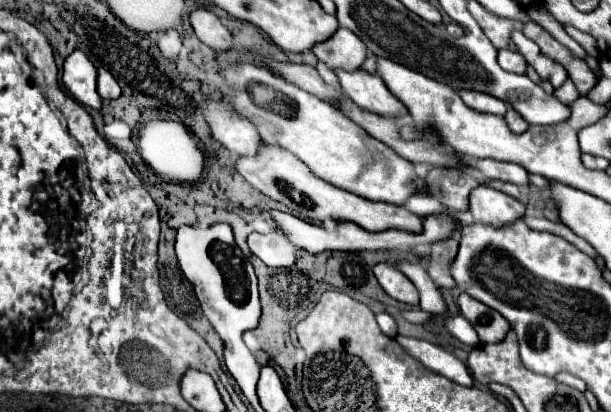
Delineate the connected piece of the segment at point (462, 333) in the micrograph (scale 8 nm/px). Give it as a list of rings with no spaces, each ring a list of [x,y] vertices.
[[[453,316],[445,322],[447,330],[457,338],[461,340],[463,344],[469,344],[469,346],[477,346],[479,344],[479,338],[477,338],[477,332],[473,330],[473,326],[463,318],[463,316]]]

